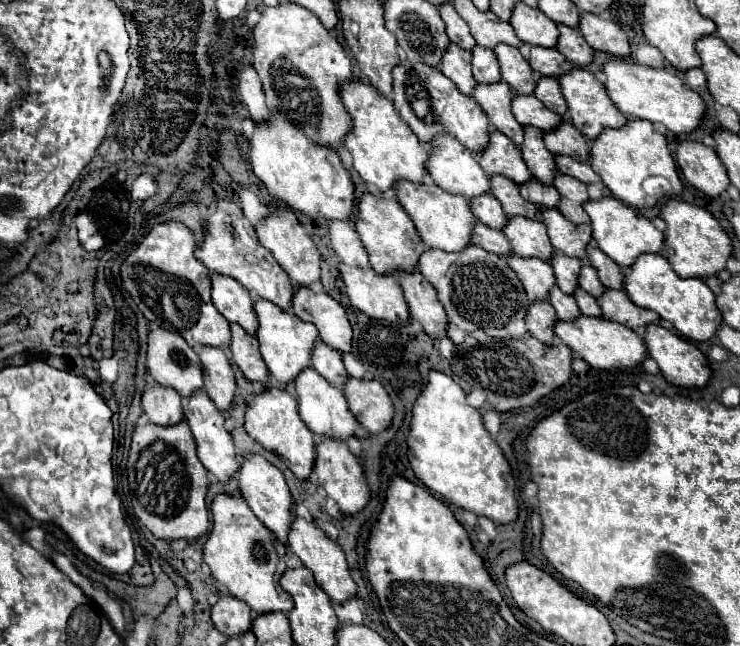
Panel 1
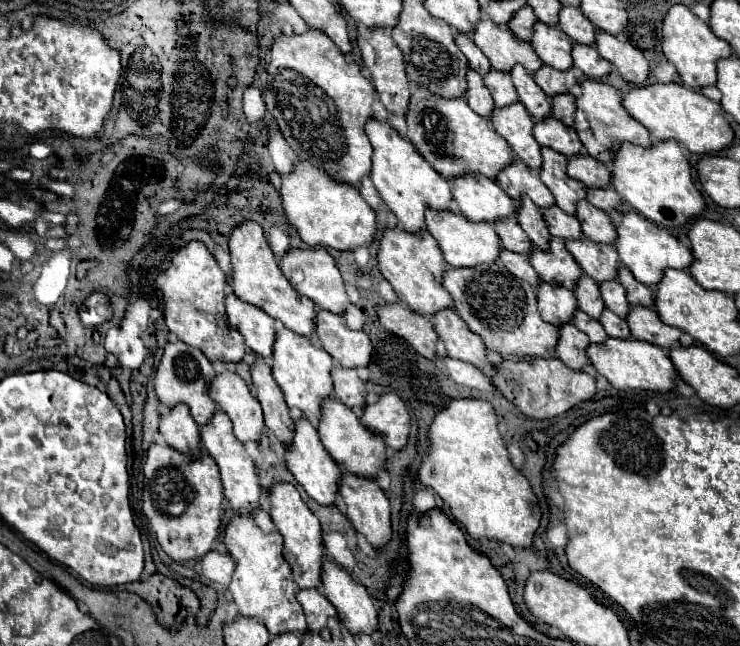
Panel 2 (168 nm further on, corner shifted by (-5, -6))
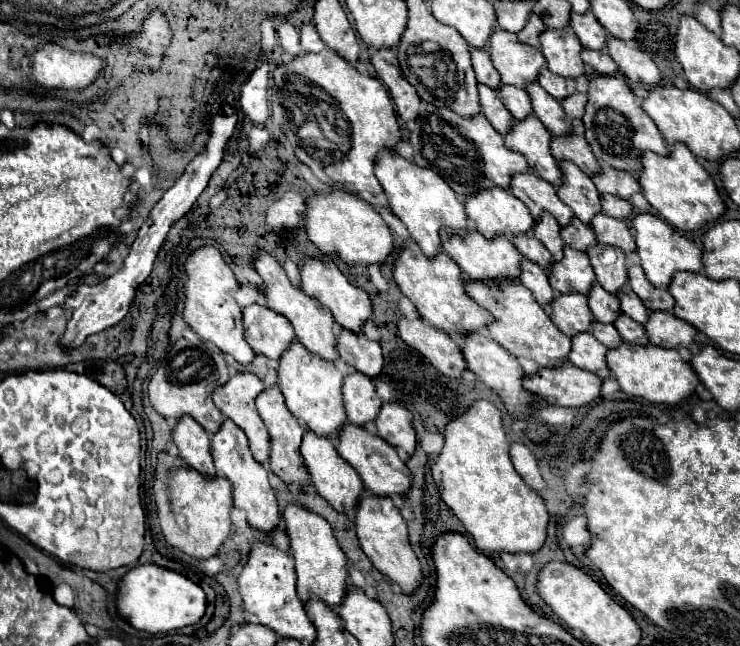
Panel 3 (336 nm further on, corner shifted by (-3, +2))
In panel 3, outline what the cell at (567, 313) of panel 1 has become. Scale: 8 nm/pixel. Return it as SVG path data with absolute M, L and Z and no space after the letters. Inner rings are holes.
M594 321L592 325L592 335L606 347L610 349L616 349L620 343L622 343L622 337L620 333L616 333L616 327L614 325L604 325L604 323L598 323Z

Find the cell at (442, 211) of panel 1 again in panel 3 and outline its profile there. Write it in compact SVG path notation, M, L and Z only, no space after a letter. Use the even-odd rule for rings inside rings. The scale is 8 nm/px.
M472 229L470 233L464 233L464 237L460 235L444 237L444 253L460 265L464 277L470 281L494 281L496 285L500 285L502 281L516 281L520 277L522 255L508 237L496 237L488 241Z

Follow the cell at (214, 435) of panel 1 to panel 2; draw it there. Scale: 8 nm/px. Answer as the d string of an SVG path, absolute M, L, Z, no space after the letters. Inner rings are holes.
M218 409L218 411L214 411L214 417L208 423L200 425L200 441L202 441L202 447L206 449L206 453L210 453L210 457L216 461L216 465L220 469L220 479L222 479L222 485L224 485L224 497L228 499L232 509L252 511L254 507L258 507L258 503L260 503L260 483L258 483L258 475L256 475L256 469L254 469L254 461L246 453L242 443L234 437L232 425L230 425L230 419L226 417L226 413L222 413Z

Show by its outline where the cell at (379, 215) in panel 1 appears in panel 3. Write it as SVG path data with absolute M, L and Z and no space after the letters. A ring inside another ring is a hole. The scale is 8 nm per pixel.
M410 239L402 249L400 257L394 261L394 279L400 291L416 305L422 319L426 319L432 327L448 333L448 335L468 335L480 329L486 329L494 317L466 293L464 275L460 267L444 253L436 257L436 261L428 261L420 247Z

